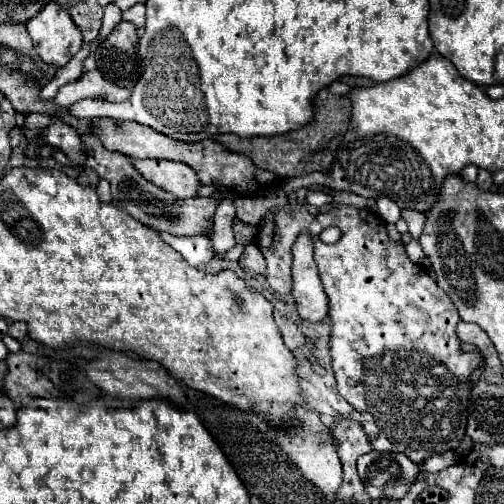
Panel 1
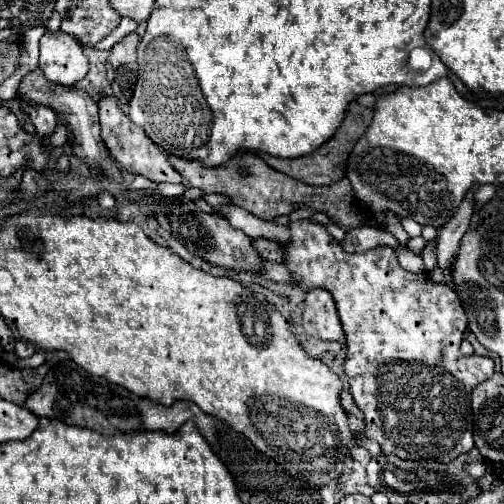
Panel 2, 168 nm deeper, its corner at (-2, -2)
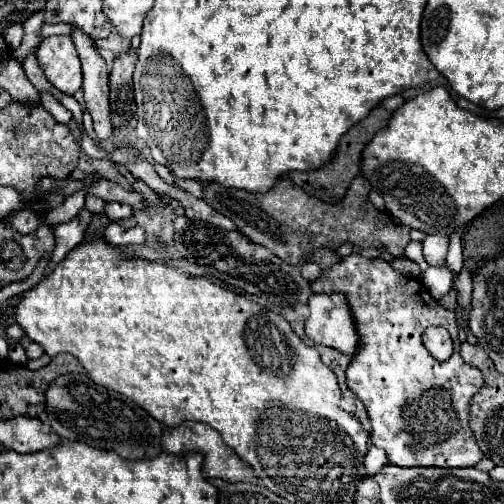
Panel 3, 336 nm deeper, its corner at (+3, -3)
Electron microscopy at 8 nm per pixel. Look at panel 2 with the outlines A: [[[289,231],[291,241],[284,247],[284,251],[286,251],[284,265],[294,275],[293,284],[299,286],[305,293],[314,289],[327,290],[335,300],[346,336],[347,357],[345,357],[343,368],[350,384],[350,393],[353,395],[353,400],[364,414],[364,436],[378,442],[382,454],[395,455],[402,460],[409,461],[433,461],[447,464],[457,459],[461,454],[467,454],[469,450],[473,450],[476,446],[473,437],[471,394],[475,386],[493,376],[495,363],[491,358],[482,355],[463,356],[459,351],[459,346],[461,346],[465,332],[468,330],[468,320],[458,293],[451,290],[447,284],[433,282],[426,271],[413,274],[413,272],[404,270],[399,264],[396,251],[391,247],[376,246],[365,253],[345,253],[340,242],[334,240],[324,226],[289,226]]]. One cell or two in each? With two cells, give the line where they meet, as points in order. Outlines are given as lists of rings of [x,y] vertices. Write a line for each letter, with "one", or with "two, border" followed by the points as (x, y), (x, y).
A: one

